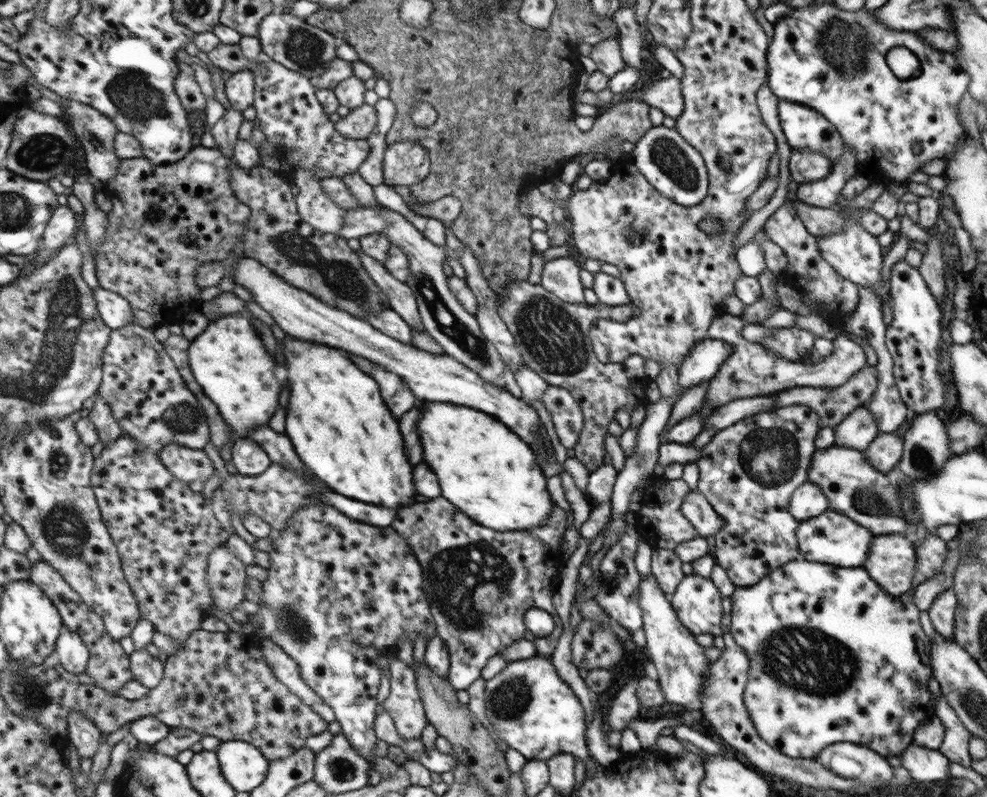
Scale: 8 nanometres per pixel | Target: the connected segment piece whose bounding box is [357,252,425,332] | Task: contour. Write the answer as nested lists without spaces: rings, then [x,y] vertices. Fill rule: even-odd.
[[[357,252],[357,255],[366,271],[368,271],[368,275],[388,296],[388,303],[390,303],[394,312],[400,318],[404,318],[404,322],[409,324],[411,328],[416,328],[418,332],[424,332],[425,328],[412,289],[405,282],[394,278],[380,262],[374,261],[360,252]]]

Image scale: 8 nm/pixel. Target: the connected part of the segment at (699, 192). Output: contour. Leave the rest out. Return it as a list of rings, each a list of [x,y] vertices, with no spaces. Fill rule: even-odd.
[[[653,126],[635,145],[627,158],[661,196],[684,206],[696,206],[706,198],[710,186],[706,161],[699,149],[688,143],[676,128]]]

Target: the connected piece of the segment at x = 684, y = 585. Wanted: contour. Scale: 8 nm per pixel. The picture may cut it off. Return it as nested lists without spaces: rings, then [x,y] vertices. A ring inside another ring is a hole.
[[[685,575],[669,600],[682,623],[696,635],[724,635],[720,625],[723,597],[711,579]]]

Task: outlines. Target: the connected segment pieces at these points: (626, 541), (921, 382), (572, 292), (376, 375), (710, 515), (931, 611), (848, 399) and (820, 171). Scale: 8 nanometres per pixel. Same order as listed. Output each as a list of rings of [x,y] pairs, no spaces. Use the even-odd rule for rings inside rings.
[[[630,526],[628,532],[618,540],[612,548],[605,554],[600,562],[598,572],[594,571],[592,584],[588,588],[588,593],[593,600],[598,603],[607,614],[613,619],[620,622],[620,626],[624,626],[630,632],[638,632],[643,628],[642,609],[640,609],[640,582],[642,577],[636,571],[634,565],[634,556],[638,550],[638,541],[640,536],[637,534],[636,526]]]
[[[900,260],[890,270],[889,294],[893,317],[887,326],[885,345],[893,358],[893,375],[901,399],[915,414],[934,412],[946,404],[946,382],[938,370],[942,342],[942,312],[916,268]]]
[[[554,258],[545,262],[540,284],[564,302],[570,304],[584,302],[584,284],[580,280],[580,266],[572,258]]]
[[[372,362],[372,366],[370,375],[376,382],[380,383],[384,400],[388,408],[391,409],[392,416],[399,421],[400,416],[406,415],[408,411],[412,410],[418,399],[412,392],[412,388],[408,388],[408,384],[404,380],[400,380],[400,376],[396,372],[388,372],[374,362]]]
[[[698,490],[687,494],[681,504],[681,511],[700,537],[714,536],[725,526],[725,521]]]
[[[952,590],[942,592],[939,598],[927,610],[932,626],[938,637],[947,640],[954,639],[954,614],[956,614],[957,599]]]
[[[867,365],[854,373],[854,376],[850,380],[847,380],[846,384],[832,387],[832,390],[820,387],[796,386],[779,391],[776,399],[774,399],[774,404],[776,404],[776,408],[784,408],[788,405],[808,406],[819,413],[819,418],[823,426],[834,428],[837,424],[840,424],[842,419],[845,419],[848,414],[852,413],[854,409],[866,404],[873,396],[877,386],[877,368]]]
[[[796,150],[790,156],[789,170],[791,177],[798,184],[806,184],[808,182],[820,182],[823,178],[828,176],[832,170],[830,158],[822,156],[818,152],[812,150]]]

